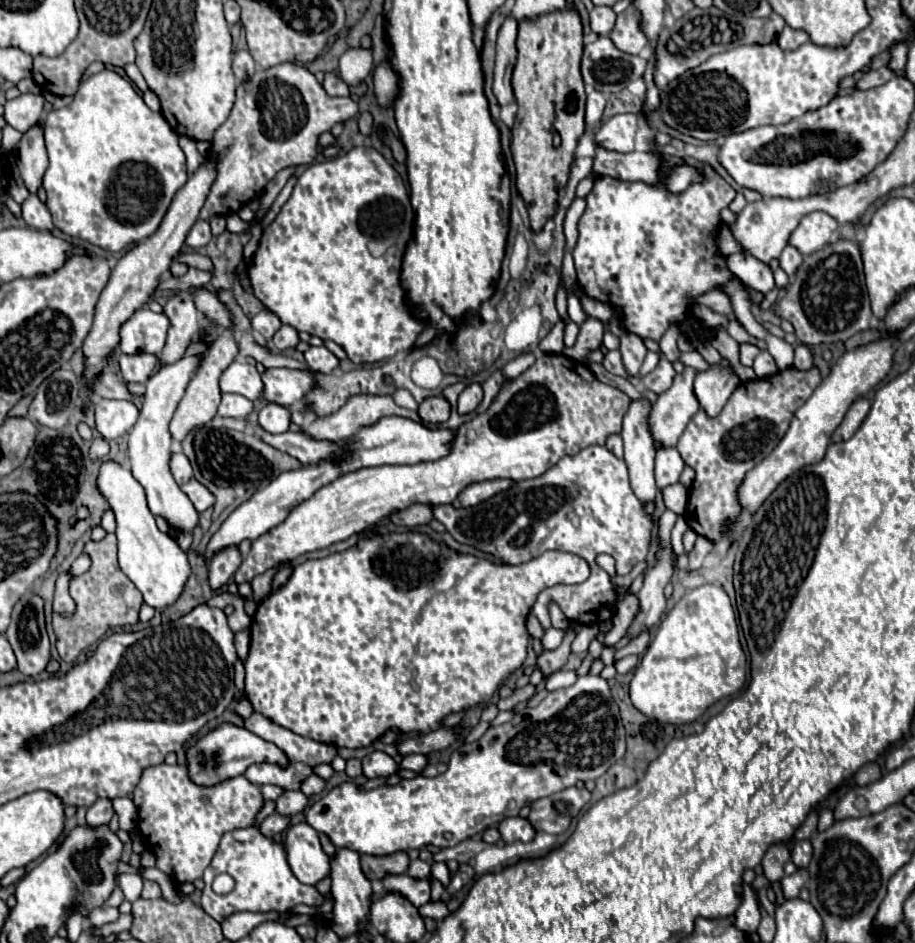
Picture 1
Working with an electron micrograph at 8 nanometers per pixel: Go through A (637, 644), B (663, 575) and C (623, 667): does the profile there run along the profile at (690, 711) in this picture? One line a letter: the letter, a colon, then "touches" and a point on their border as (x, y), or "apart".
A: touches (648, 644)
B: touches (661, 618)
C: touches (636, 665)

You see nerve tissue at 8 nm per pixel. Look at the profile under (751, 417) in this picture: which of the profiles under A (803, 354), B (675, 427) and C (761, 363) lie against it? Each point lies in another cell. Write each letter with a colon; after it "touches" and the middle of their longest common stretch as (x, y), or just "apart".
A: touches (801, 368)
B: touches (686, 426)
C: touches (768, 376)

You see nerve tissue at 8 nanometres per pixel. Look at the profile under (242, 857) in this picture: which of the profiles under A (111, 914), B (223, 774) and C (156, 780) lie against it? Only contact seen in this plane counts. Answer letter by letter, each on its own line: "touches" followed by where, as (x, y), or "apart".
A: apart
B: apart
C: touches (218, 845)

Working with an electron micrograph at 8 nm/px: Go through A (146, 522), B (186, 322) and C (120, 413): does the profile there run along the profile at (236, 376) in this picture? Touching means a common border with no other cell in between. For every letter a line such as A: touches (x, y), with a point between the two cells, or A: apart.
A: apart
B: apart
C: apart

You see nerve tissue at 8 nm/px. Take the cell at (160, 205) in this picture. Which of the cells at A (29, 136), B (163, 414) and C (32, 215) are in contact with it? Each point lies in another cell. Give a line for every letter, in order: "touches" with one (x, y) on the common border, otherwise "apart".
A: touches (47, 153)
B: apart
C: touches (50, 214)

